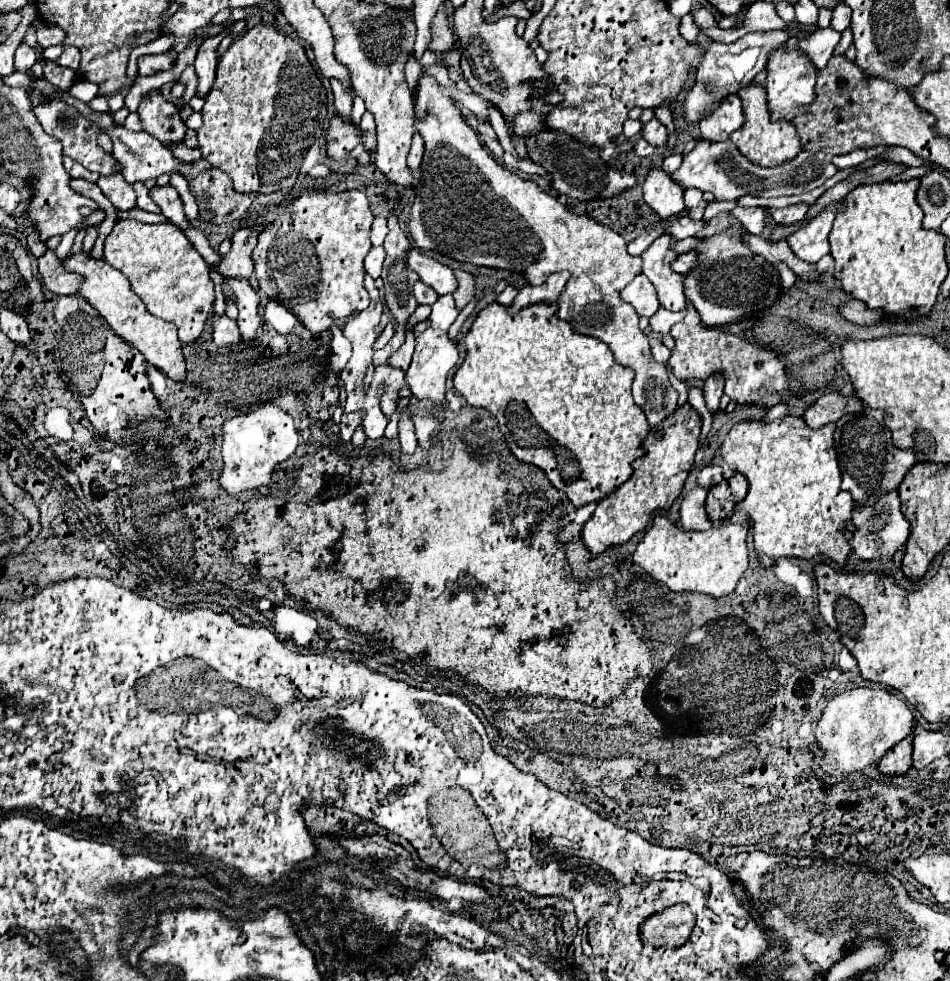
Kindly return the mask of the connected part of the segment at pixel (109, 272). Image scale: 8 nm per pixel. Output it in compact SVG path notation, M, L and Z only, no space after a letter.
M83 230L77 233L76 243L72 247L74 253L62 261L66 271L84 275L84 283L80 285L80 295L106 319L110 329L122 341L126 341L132 349L138 349L146 357L148 365L164 371L174 381L184 381L186 379L186 363L184 363L180 339L176 335L176 325L170 325L170 323L162 321L160 317L150 315L148 309L144 307L142 299L132 291L130 283L126 281L126 277L122 277L122 273L118 269L110 267L106 261L94 261L88 255L84 255L82 247L80 247L84 236Z

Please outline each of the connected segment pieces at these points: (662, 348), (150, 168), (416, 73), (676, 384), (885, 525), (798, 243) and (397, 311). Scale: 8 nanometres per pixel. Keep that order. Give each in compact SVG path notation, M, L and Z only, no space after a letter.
M650 337L650 347L652 347L652 355L658 363L668 363L670 349L660 341L660 337Z
M58 93L58 97L66 99L68 103L72 103L86 119L94 121L100 129L106 129L106 133L110 135L112 143L114 143L114 153L112 157L118 161L118 165L122 165L122 175L128 183L136 183L136 181L148 181L148 179L156 179L164 173L180 173L184 175L188 181L192 181L194 177L198 177L198 173L204 173L208 169L212 169L212 165L206 161L206 159L200 159L200 161L194 161L194 163L184 163L180 159L176 159L172 155L170 149L166 149L160 141L156 141L152 135L140 131L140 133L134 133L134 131L128 131L126 127L122 125L114 125L114 119L110 113L94 113L88 109L86 103L78 101L78 99L72 99L68 93Z
M412 51L410 57L408 57L404 75L406 75L406 83L408 83L408 87L410 87L410 93L414 95L414 85L418 85L418 77L424 75L424 69L418 65L418 61L416 61L416 57L414 57L414 51Z
M668 369L668 377L670 379L672 387L674 387L678 391L679 398L682 398L678 399L678 405L681 406L688 400L688 388L683 382L674 377L671 369Z
M892 491L888 495L884 495L880 499L880 503L876 503L874 507L854 507L854 515L852 521L856 525L856 531L850 539L850 545L854 547L854 555L862 561L890 561L894 557L894 553L906 543L906 537L910 533L910 523L904 519L902 511L900 511L900 497L898 491Z
M844 199L830 203L816 217L808 219L808 223L804 223L796 233L792 233L786 241L794 251L794 255L810 263L816 263L820 257L828 255L830 253L828 233L832 229L836 213L840 213L842 209L846 209Z
M394 215L388 217L388 227L390 227L390 233L388 233L388 237L386 237L386 241L384 241L386 261L384 261L384 269L382 269L382 279L384 279L384 301L386 301L386 307L388 307L392 319L396 321L396 333L394 333L394 337L390 339L390 343L388 343L384 349L374 351L373 365L376 365L376 367L385 364L386 359L404 343L404 339L406 339L406 329L408 329L408 319L410 319L410 315L412 315L412 313L416 311L416 307L418 307L418 303L416 303L416 299L414 299L414 293L410 293L412 287L414 287L414 281L418 281L418 275L406 265L406 253L410 251L410 241L406 239L406 235L404 235L404 231L400 229L398 219L396 219Z

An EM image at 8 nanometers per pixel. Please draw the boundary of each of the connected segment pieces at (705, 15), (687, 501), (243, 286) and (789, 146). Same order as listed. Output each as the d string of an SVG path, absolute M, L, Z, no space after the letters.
M696 9L696 11L692 11L692 17L694 17L694 23L696 23L700 29L716 25L714 15L712 15L710 11L706 11L706 9Z
M696 487L684 495L682 507L680 507L680 527L686 531L706 531L712 529L712 521L708 519L704 511L706 501L706 489Z
M232 279L230 287L236 293L236 301L238 301L238 309L240 309L236 323L242 333L242 339L254 341L254 339L258 339L258 329L262 325L260 297L254 293L254 289L250 287L250 283L246 279Z
M748 85L738 95L742 99L744 113L746 113L746 125L742 129L734 131L730 137L730 141L738 147L738 151L760 167L776 167L776 165L782 165L784 161L794 159L796 153L802 151L796 127L786 121L770 119L770 111L766 107L766 89L760 85Z

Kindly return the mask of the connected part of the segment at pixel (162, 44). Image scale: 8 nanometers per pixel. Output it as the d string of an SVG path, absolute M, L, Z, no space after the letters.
M164 35L164 39L156 39L152 41L150 45L144 45L144 47L136 47L132 55L150 55L150 53L166 53L170 51L172 47L172 39L168 39L168 35Z

